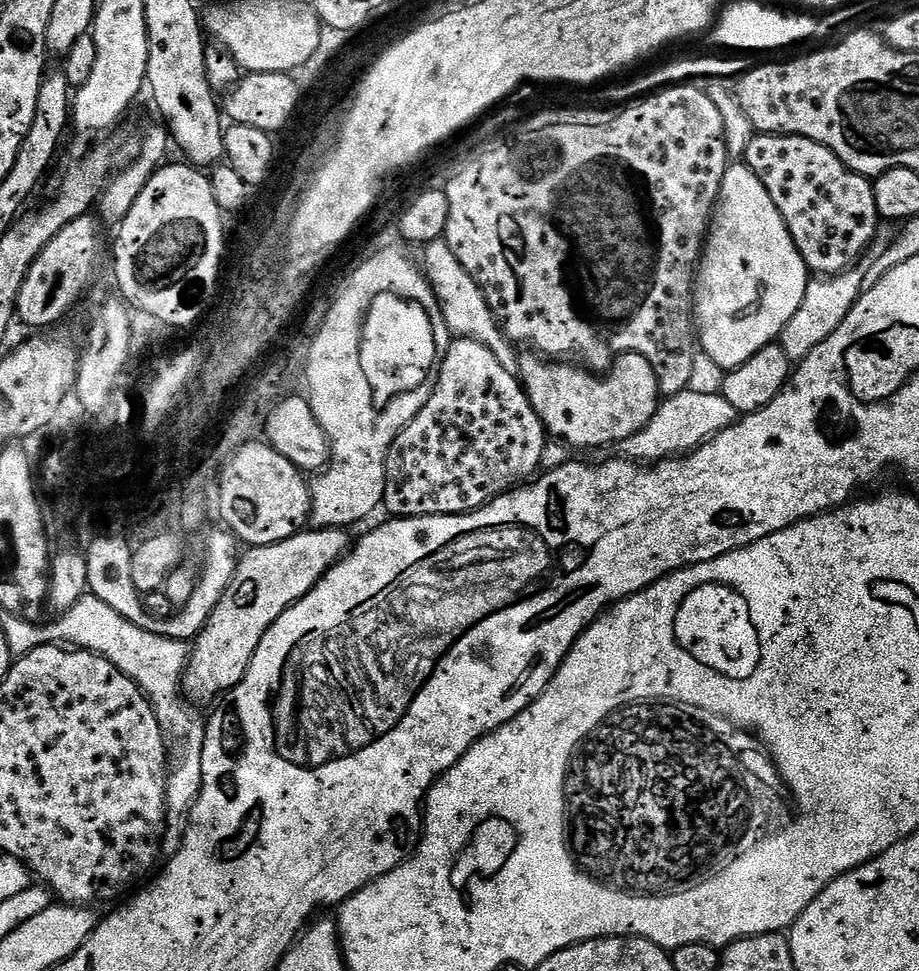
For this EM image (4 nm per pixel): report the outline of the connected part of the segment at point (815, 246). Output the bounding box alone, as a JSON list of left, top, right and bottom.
[743,134,882,276]

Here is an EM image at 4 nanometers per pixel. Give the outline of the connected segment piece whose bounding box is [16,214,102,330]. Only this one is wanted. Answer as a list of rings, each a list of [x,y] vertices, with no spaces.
[[[95,215],[79,216],[70,222],[59,234],[38,254],[36,261],[26,274],[26,282],[22,282],[22,290],[16,299],[18,320],[29,324],[32,330],[48,330],[61,323],[60,319],[80,300],[80,295],[92,284],[96,276],[96,259],[100,256],[100,228],[102,224]]]

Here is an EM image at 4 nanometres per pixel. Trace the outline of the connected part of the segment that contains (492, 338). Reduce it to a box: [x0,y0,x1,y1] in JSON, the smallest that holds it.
[422,237,505,346]

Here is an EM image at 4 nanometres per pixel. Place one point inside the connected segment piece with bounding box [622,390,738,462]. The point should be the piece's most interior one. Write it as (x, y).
(684, 421)

